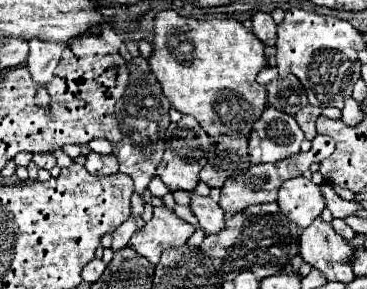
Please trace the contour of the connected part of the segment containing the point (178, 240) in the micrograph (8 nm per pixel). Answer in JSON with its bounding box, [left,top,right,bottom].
[129,207,195,265]

